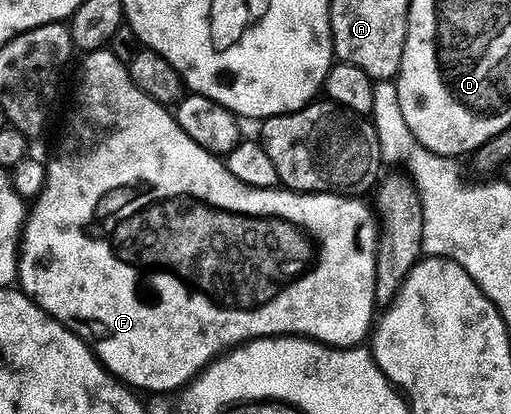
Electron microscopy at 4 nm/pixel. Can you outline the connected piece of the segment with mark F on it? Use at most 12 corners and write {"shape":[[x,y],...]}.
{"shape":[[111,49],[18,286],[125,386],[358,346],[378,222],[242,184]]}

